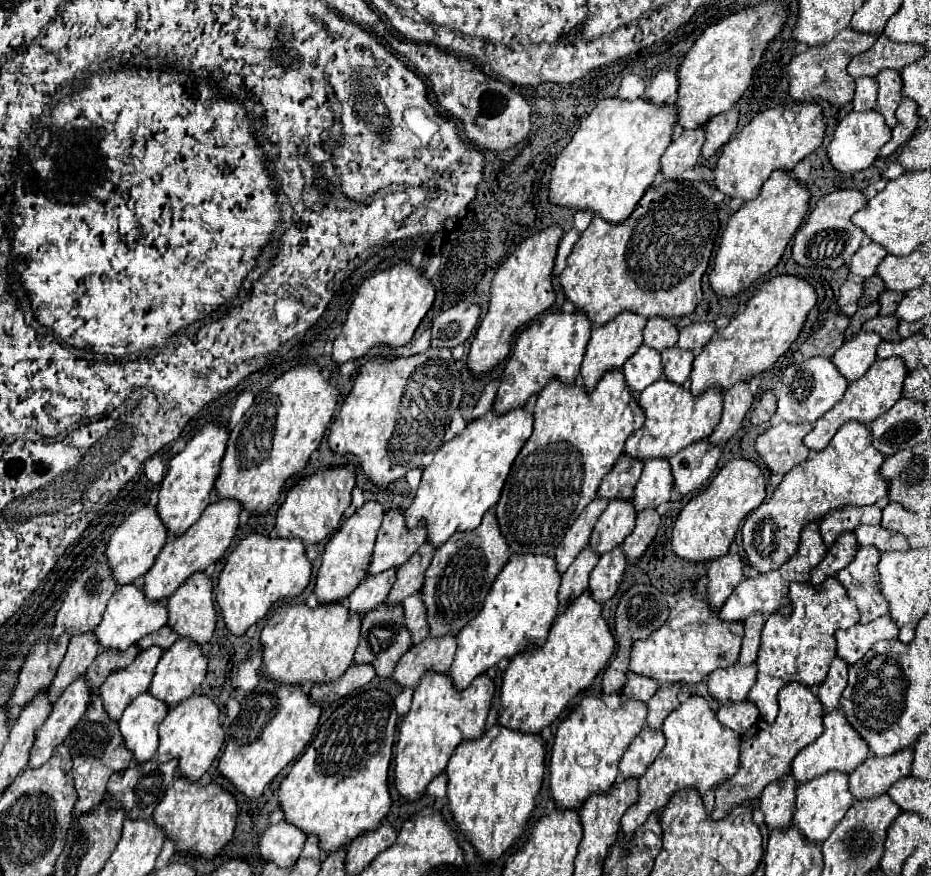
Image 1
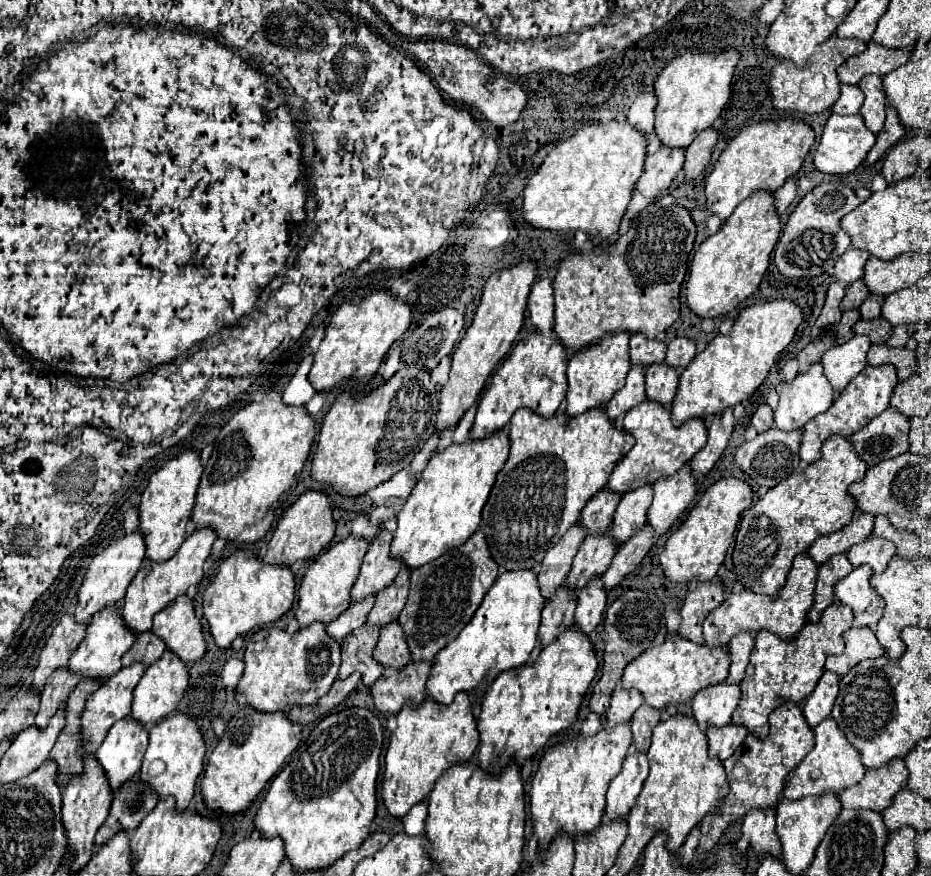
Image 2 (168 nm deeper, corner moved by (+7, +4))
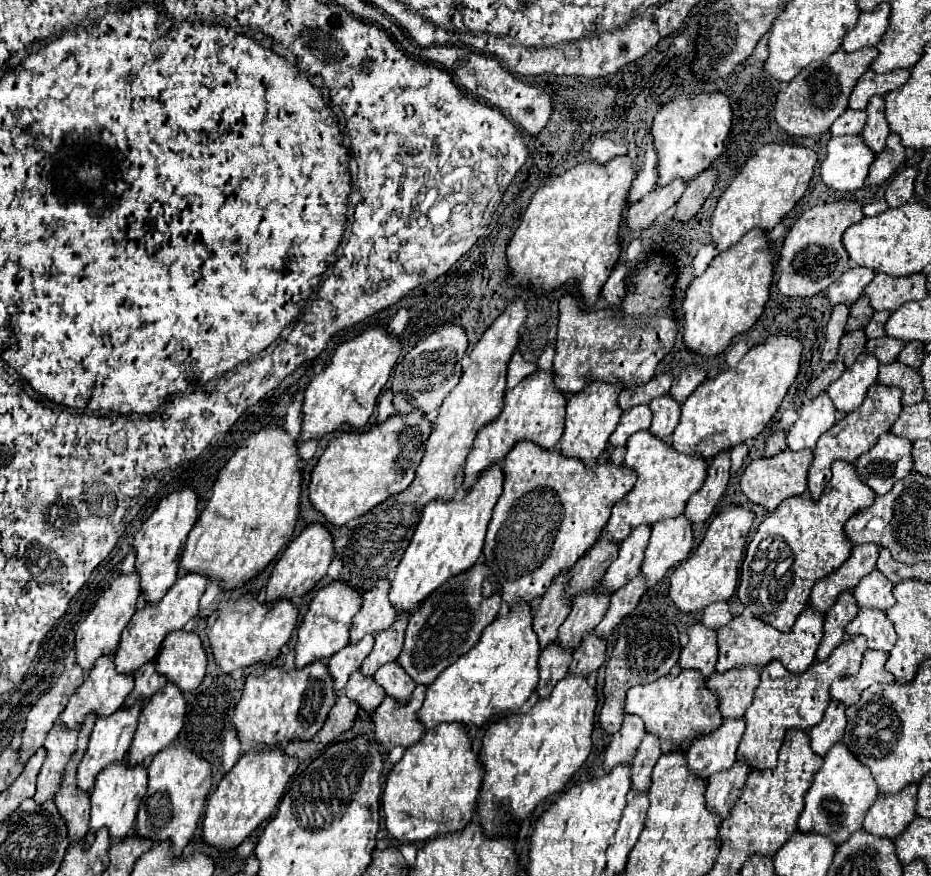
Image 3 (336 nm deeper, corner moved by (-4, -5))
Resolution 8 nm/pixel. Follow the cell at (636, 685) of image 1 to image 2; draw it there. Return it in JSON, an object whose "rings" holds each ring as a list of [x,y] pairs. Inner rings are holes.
{"rings":[[[616,687],[612,693],[612,703],[606,713],[606,727],[614,727],[620,723],[628,723],[634,715],[634,711],[642,705],[638,691],[624,691],[622,687]]]}

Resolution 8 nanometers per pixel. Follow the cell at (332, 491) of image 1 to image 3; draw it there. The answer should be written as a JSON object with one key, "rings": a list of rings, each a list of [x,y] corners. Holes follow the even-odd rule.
{"rings":[[[313,522],[307,524],[305,530],[289,542],[289,546],[283,550],[281,558],[275,562],[273,572],[269,576],[267,584],[267,602],[273,602],[277,598],[295,598],[295,596],[305,596],[325,574],[335,556],[333,548],[333,536],[327,530],[327,526]]]}

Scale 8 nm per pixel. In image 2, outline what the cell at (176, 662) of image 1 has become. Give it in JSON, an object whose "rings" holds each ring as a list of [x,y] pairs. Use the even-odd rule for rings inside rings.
{"rings":[[[164,651],[162,659],[156,661],[152,667],[148,667],[146,673],[142,675],[140,683],[136,685],[130,717],[134,721],[142,723],[144,727],[156,725],[160,719],[168,717],[176,709],[176,705],[180,703],[180,699],[184,695],[186,685],[188,685],[188,667],[184,663],[180,663],[180,659],[176,659],[176,655],[172,655],[172,651]]]}

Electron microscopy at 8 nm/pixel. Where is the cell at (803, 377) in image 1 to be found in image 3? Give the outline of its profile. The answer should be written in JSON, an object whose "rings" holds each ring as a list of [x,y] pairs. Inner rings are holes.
{"rings":[[[821,392],[817,398],[809,400],[803,404],[799,410],[797,422],[791,426],[787,432],[787,446],[791,450],[801,450],[801,448],[815,448],[819,436],[827,432],[837,420],[839,412],[835,412],[835,406],[827,392]]]}

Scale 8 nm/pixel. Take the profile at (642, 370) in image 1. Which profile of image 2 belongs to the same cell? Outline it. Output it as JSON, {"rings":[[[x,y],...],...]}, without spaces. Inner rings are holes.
{"rings":[[[630,367],[626,375],[626,385],[616,391],[616,395],[606,405],[608,419],[616,421],[626,411],[644,401],[644,367]]]}

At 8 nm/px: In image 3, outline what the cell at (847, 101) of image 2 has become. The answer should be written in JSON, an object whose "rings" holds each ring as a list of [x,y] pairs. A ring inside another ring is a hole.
{"rings":[[[847,108],[847,112],[843,112],[843,116],[839,116],[839,120],[835,120],[835,124],[831,126],[831,134],[833,136],[843,136],[843,134],[861,134],[863,124],[865,124],[865,110],[853,110]]]}

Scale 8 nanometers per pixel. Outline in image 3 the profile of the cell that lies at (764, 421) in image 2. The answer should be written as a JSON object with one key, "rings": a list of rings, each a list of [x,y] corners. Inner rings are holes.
{"rings":[[[775,430],[775,432],[767,438],[767,442],[765,442],[765,452],[763,452],[763,456],[775,456],[775,454],[779,454],[779,452],[785,450],[785,448],[787,448],[785,432],[783,432],[783,430]]]}

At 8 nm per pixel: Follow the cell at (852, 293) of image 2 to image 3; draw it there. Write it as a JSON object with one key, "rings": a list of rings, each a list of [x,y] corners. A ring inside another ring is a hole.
{"rings":[[[861,296],[853,306],[851,306],[851,316],[847,320],[847,332],[849,330],[863,330],[867,326],[867,322],[871,320],[871,316],[875,314],[875,310],[871,308],[867,296]]]}

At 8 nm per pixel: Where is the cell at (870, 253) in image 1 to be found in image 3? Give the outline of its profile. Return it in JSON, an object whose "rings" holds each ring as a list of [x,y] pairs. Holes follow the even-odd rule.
{"rings":[[[855,266],[851,270],[847,270],[837,282],[833,282],[829,288],[827,288],[827,298],[831,304],[841,304],[841,302],[855,302],[865,286],[873,280],[875,272],[869,270],[869,268],[863,268],[863,266]]]}

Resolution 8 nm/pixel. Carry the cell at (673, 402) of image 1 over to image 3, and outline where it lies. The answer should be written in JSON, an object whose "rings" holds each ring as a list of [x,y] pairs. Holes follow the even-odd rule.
{"rings":[[[649,430],[635,432],[635,436],[627,440],[627,454],[623,462],[637,472],[637,482],[633,490],[623,500],[619,500],[619,504],[615,504],[611,512],[605,534],[613,542],[621,542],[623,538],[627,538],[631,528],[643,522],[655,524],[661,518],[679,516],[685,510],[689,496],[703,486],[709,466],[709,462],[701,456],[683,456],[681,452],[675,452],[665,440],[659,440],[659,436],[651,436]]]}

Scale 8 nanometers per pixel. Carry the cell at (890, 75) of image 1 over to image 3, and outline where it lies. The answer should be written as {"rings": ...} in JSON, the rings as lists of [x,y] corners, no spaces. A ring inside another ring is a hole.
{"rings":[[[873,96],[871,104],[867,104],[867,124],[861,132],[865,144],[873,152],[881,152],[885,148],[885,140],[889,136],[889,124],[885,120],[885,98],[883,96]]]}

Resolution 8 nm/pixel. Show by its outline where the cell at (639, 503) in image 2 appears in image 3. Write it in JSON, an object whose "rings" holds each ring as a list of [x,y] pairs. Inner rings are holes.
{"rings":[[[643,524],[643,528],[635,528],[635,532],[631,532],[631,536],[627,536],[627,540],[623,540],[617,560],[607,568],[607,572],[603,576],[603,586],[607,590],[615,592],[617,588],[627,584],[633,576],[637,576],[641,572],[641,562],[643,562],[649,534],[651,534],[651,528],[647,528],[647,524]]]}

